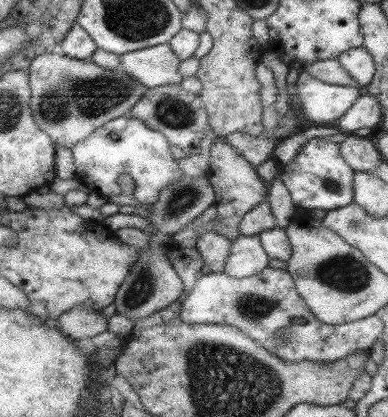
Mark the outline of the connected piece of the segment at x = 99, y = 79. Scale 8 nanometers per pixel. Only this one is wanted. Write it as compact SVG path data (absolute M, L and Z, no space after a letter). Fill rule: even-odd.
M54 51L36 56L28 72L31 87L29 104L36 125L50 135L54 146L70 150L111 119L129 115L132 106L148 88L120 66L114 70L102 69L90 59L72 59Z

